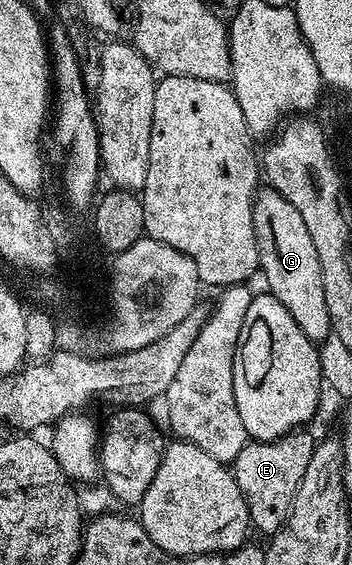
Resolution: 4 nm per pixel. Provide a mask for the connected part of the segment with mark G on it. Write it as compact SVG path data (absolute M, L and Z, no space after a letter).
M266 185L254 196L252 225L258 242L258 266L260 275L266 278L269 294L277 297L280 305L292 313L292 321L304 329L308 338L321 341L330 339L328 305L324 305L324 280L320 277L320 257L316 257L316 245L308 234L308 225L296 207L284 201L273 187Z

